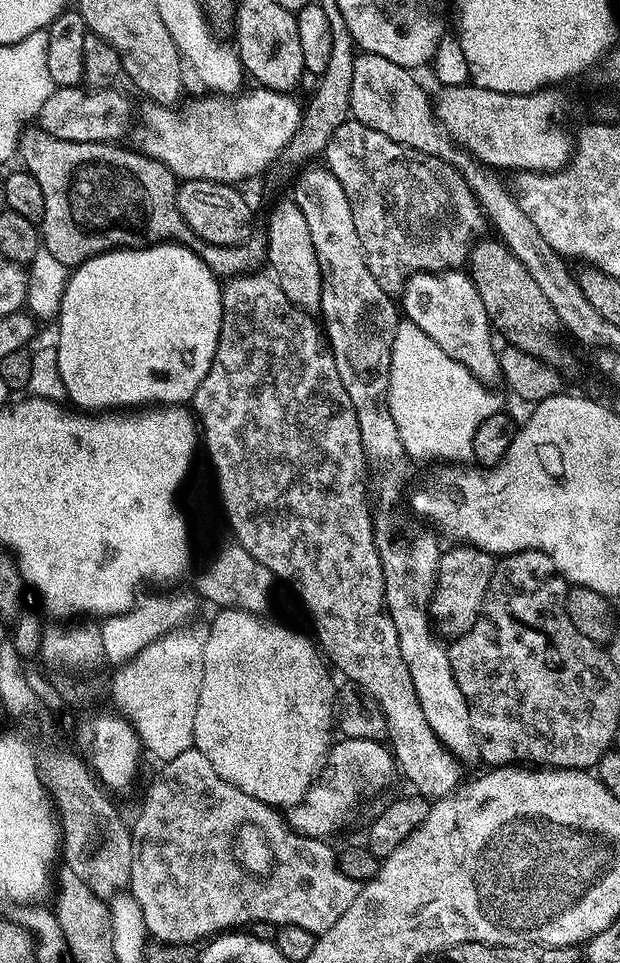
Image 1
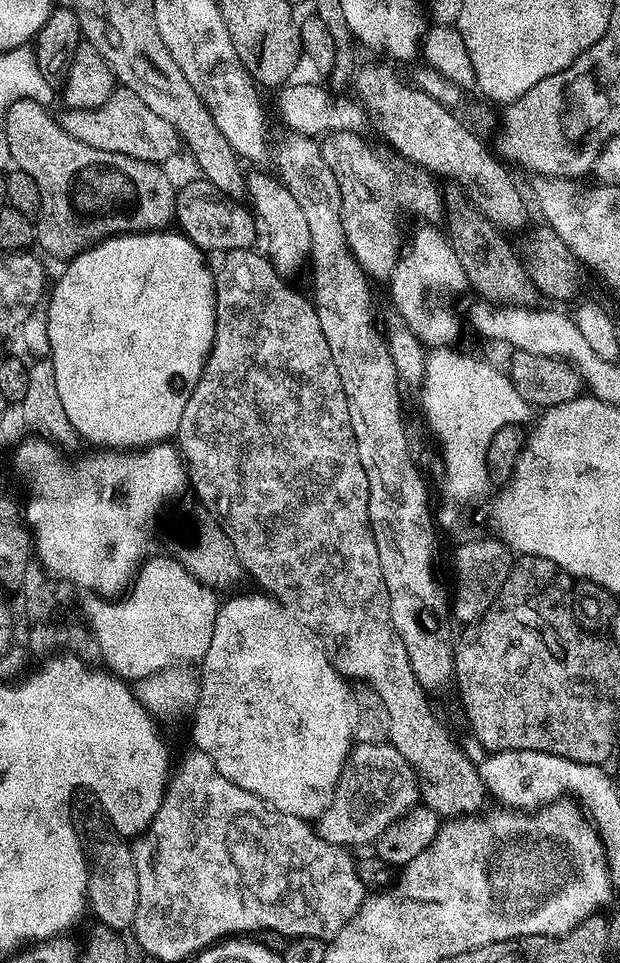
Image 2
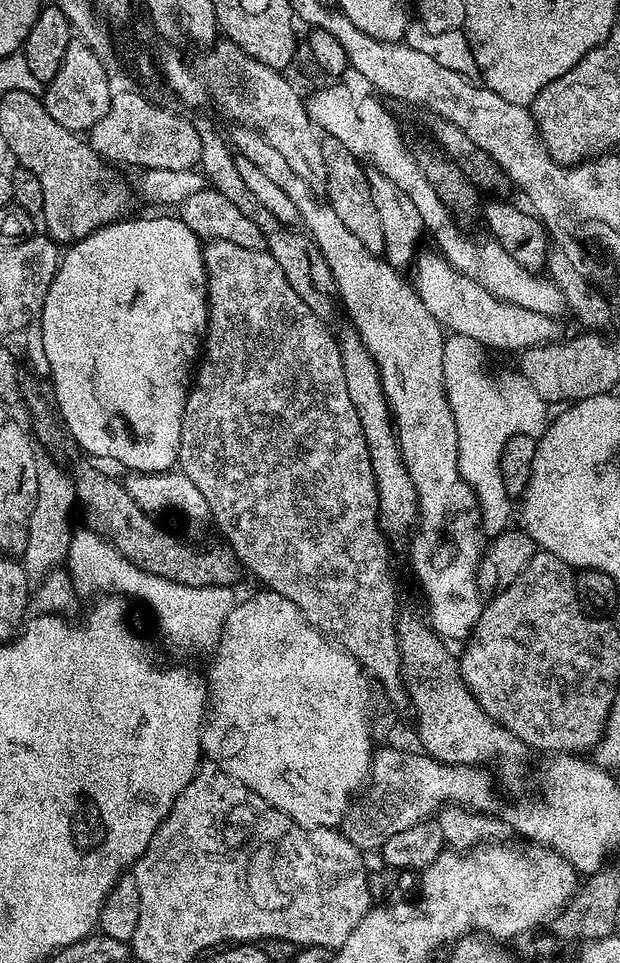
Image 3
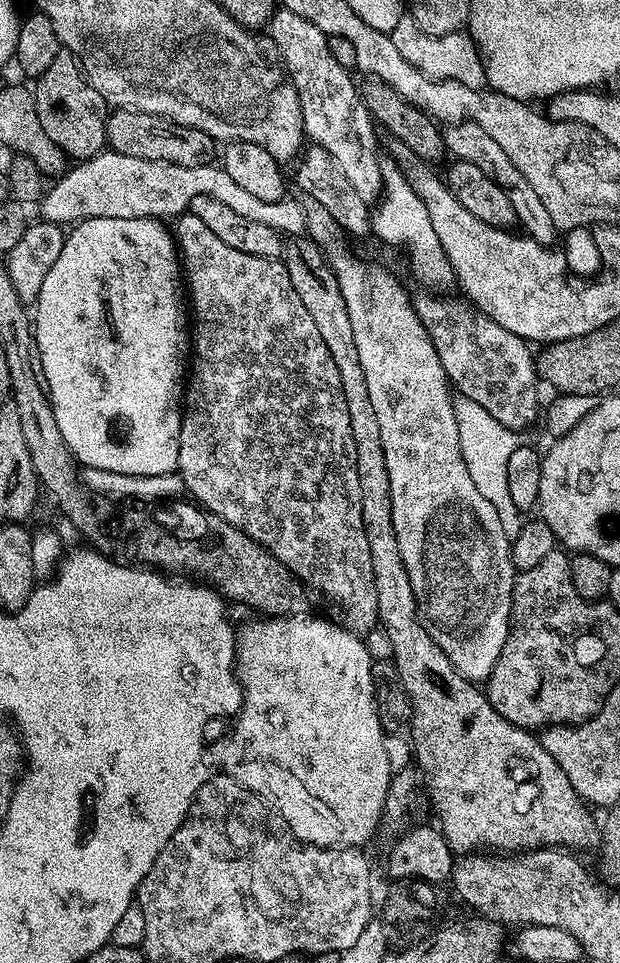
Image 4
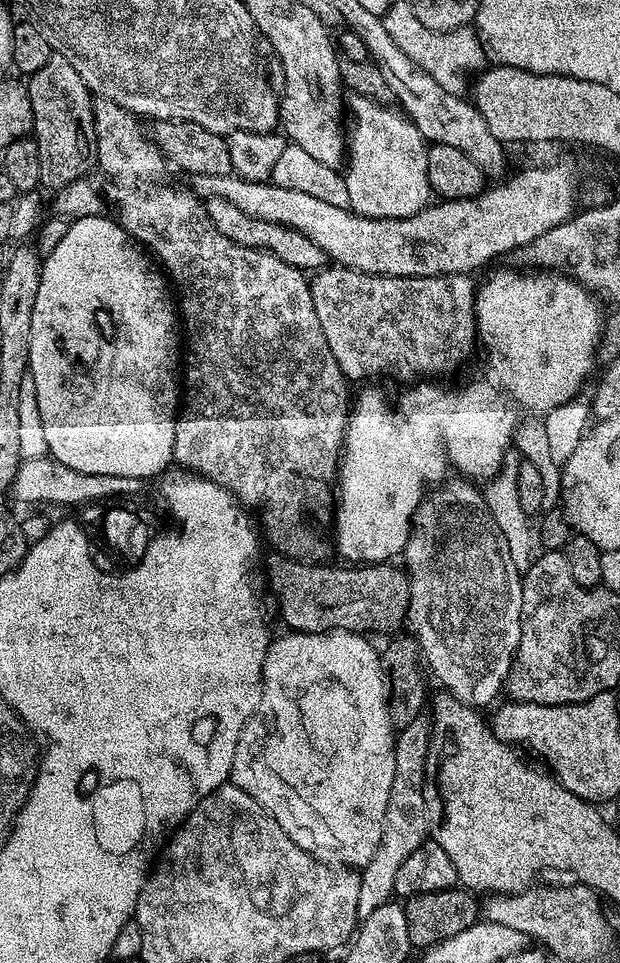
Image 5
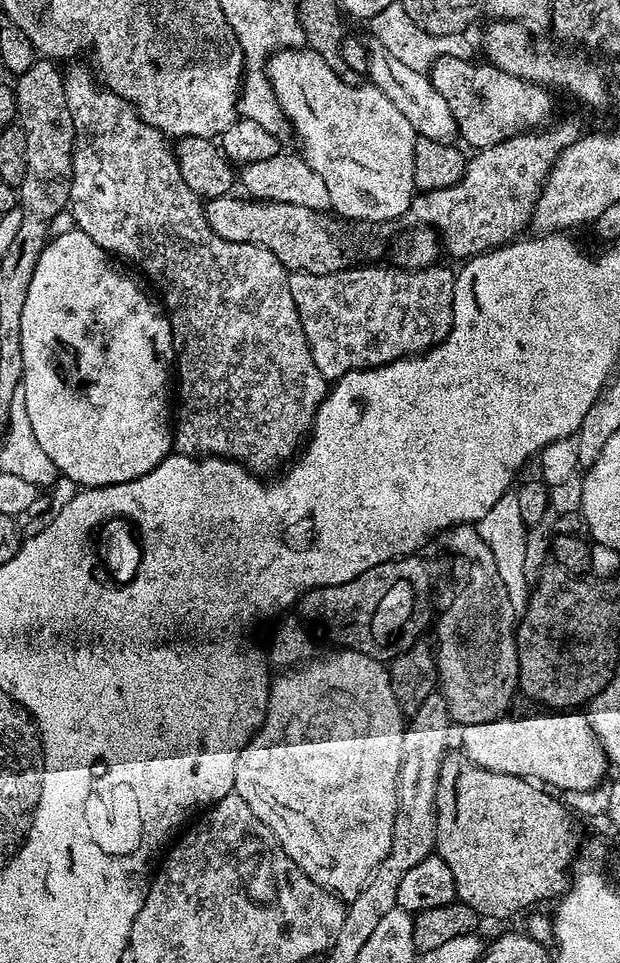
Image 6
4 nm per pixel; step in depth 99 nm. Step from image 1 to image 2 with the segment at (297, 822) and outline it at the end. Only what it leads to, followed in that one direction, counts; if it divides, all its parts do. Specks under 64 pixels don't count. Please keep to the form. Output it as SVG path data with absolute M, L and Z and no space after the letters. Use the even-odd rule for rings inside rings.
M357 743L349 751L344 762L340 780L337 781L328 807L315 821L316 832L326 842L341 846L352 844L371 845L386 826L418 804L418 781L416 773L398 754L394 745Z

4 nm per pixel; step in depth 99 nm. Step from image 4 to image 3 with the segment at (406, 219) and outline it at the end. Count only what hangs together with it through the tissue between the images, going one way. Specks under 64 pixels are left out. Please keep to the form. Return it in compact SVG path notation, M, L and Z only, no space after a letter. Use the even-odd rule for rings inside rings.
M421 251L415 257L414 287L418 298L422 298L426 310L434 314L441 328L457 336L474 338L474 342L483 345L485 349L497 348L500 352L513 354L519 354L525 348L534 348L539 344L551 344L561 335L560 328L556 325L558 323L553 317L496 300L492 294L482 290L478 282L466 278L457 268L452 267L439 251L431 251Z

